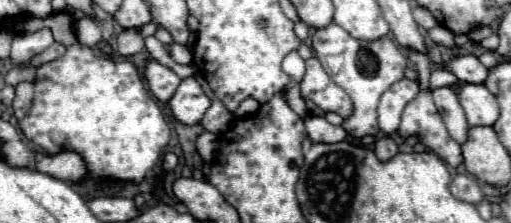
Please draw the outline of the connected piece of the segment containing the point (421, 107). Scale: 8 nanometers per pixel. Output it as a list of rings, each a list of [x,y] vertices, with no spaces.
[[[431,91],[419,92],[419,95],[405,107],[403,119],[397,131],[401,137],[419,135],[419,141],[437,153],[451,167],[457,167],[463,161],[461,147],[449,137],[443,119],[436,106],[432,104]]]

